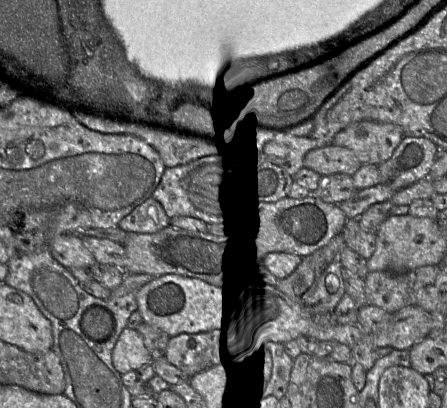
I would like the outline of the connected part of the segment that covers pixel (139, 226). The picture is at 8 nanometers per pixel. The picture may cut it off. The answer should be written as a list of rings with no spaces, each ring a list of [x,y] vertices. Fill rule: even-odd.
[[[149,198],[125,216],[118,226],[128,233],[156,233],[170,225],[162,205]]]

